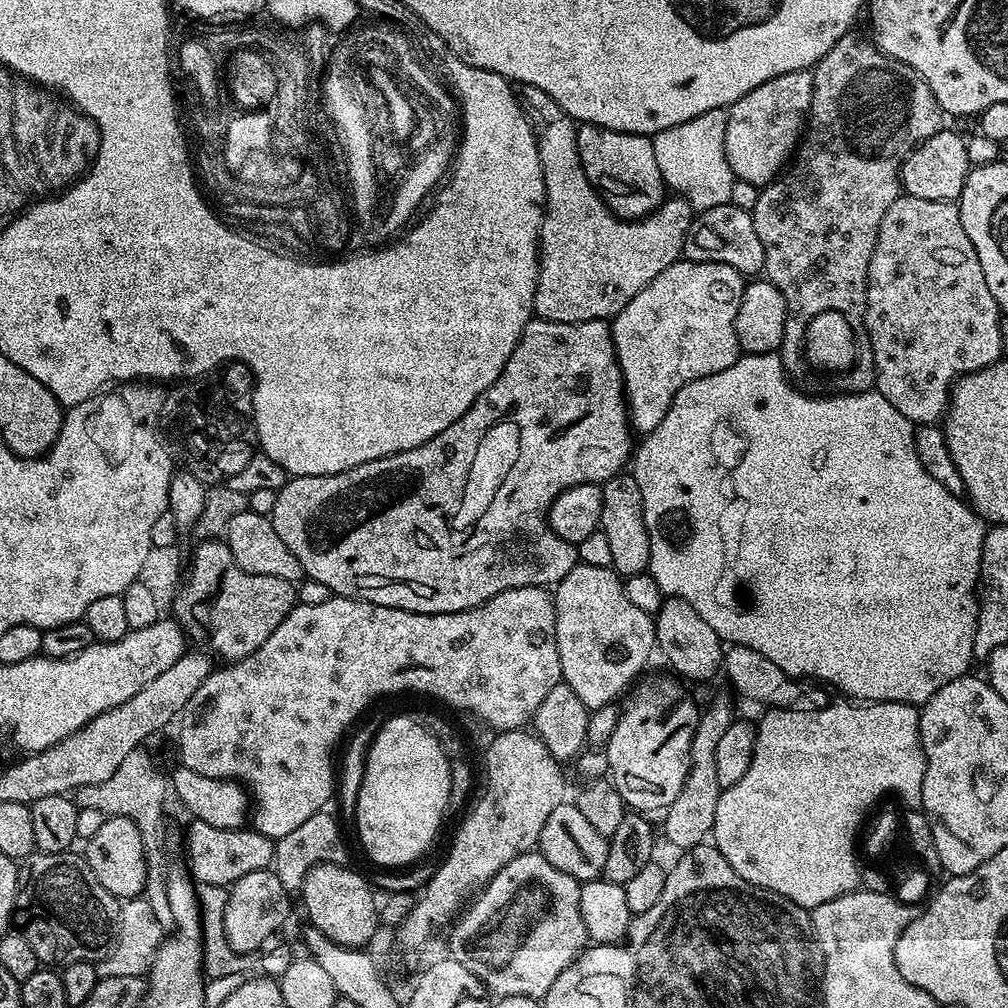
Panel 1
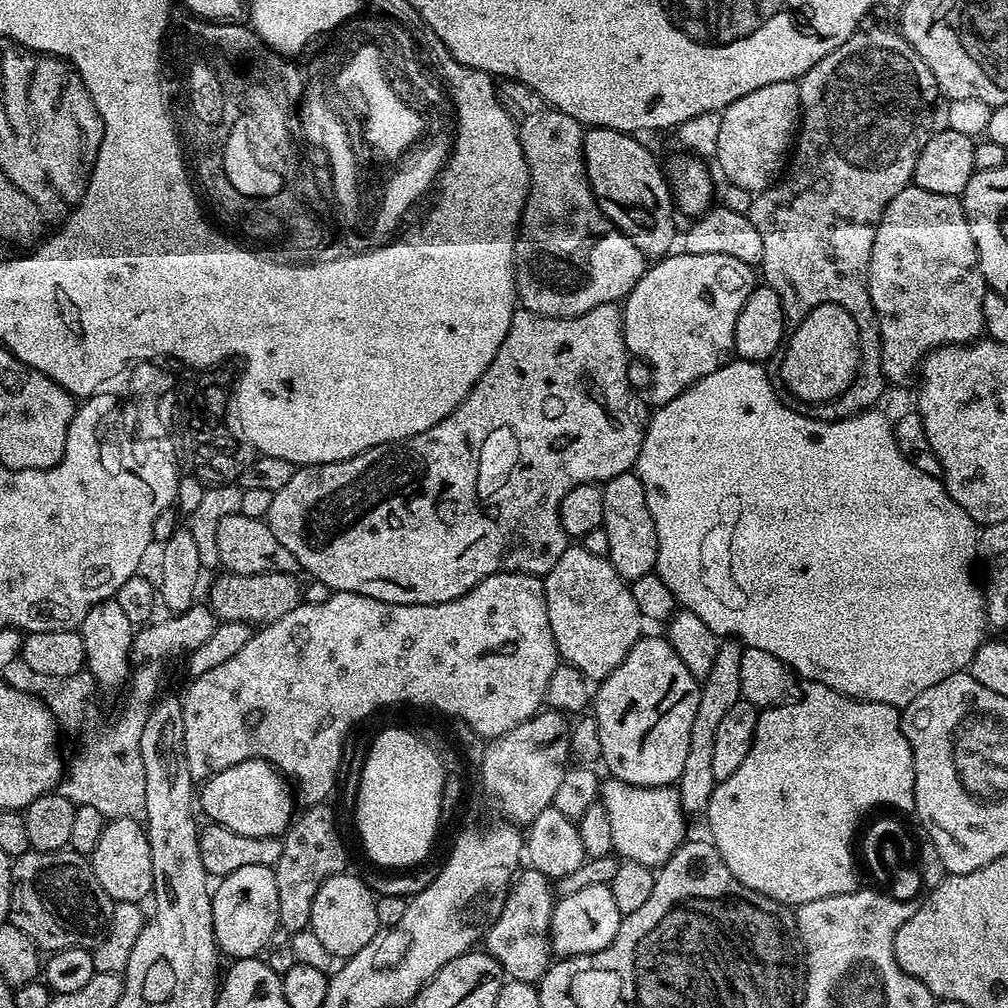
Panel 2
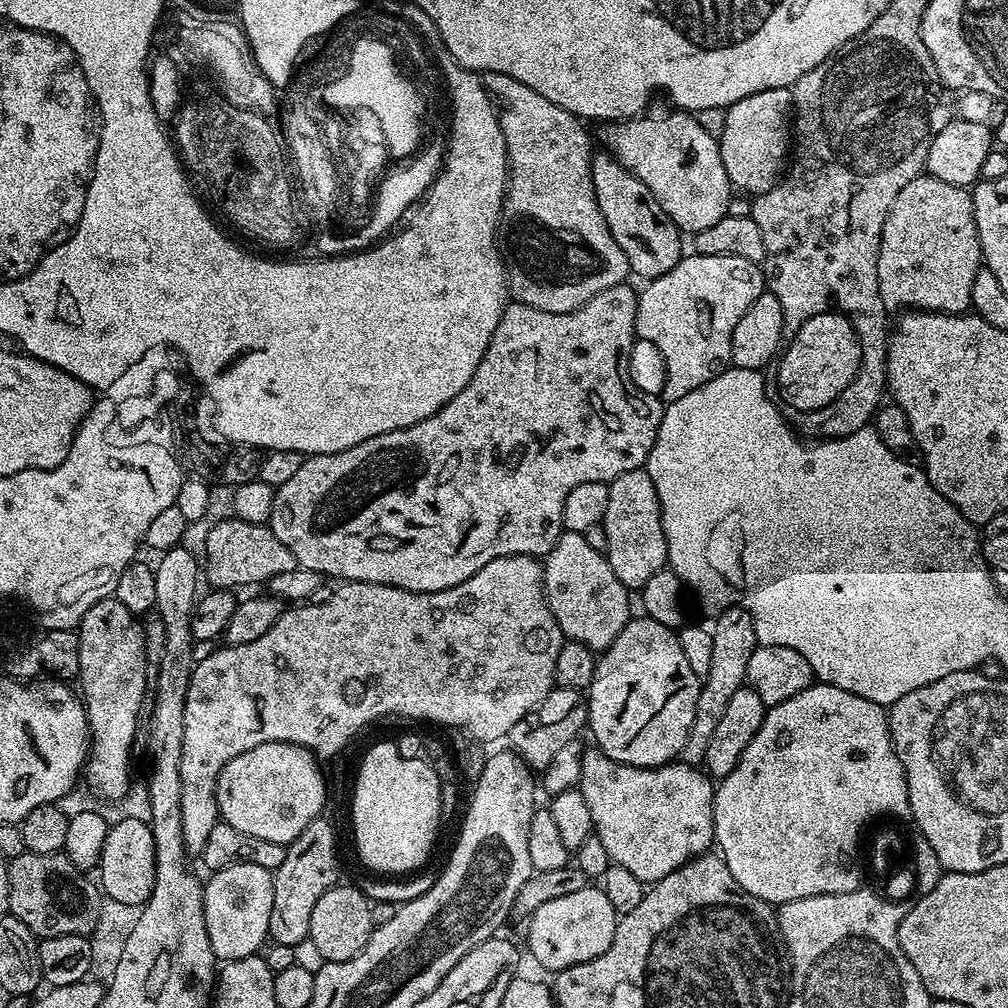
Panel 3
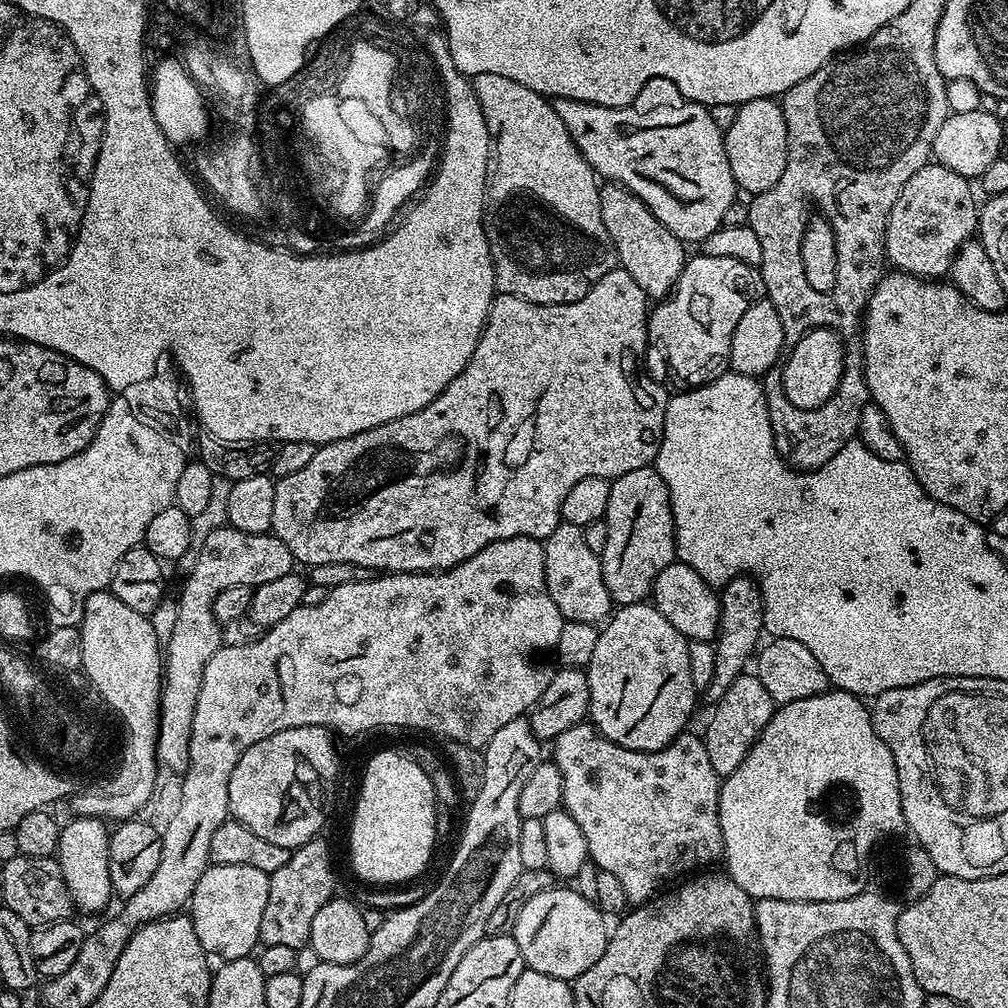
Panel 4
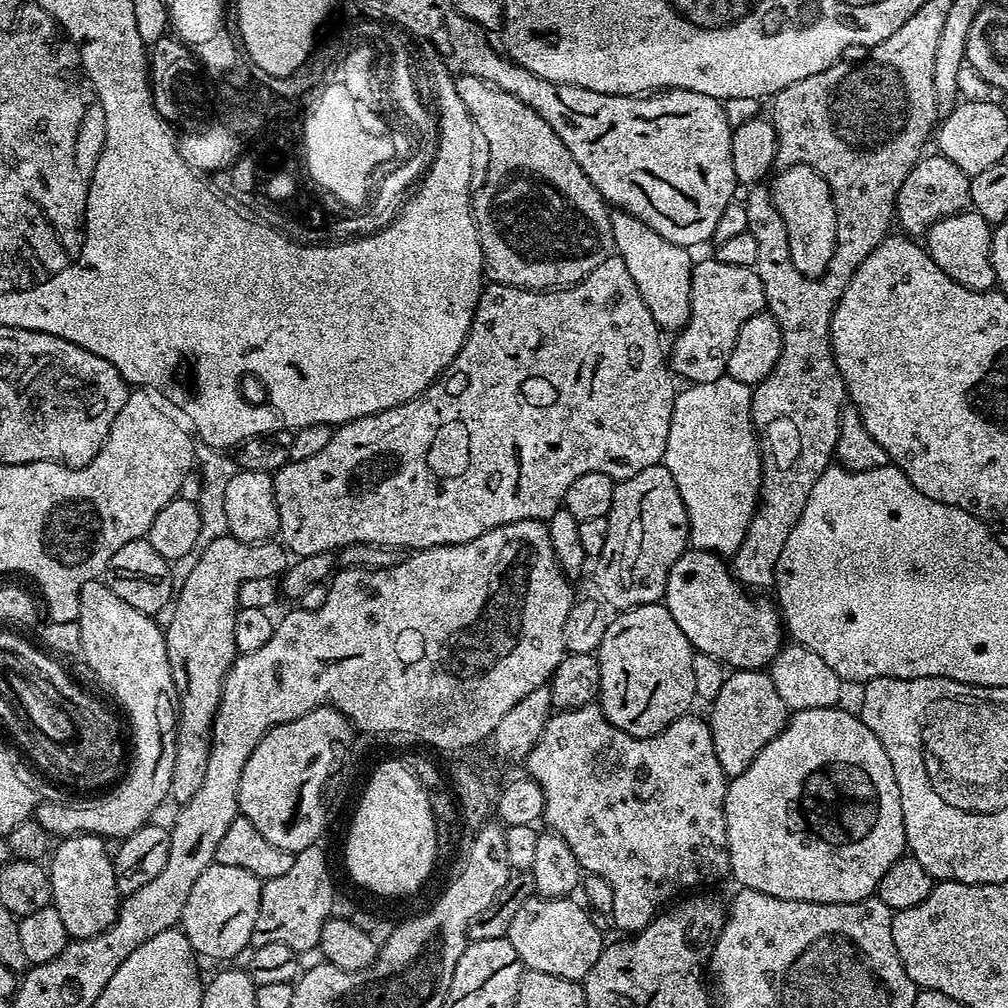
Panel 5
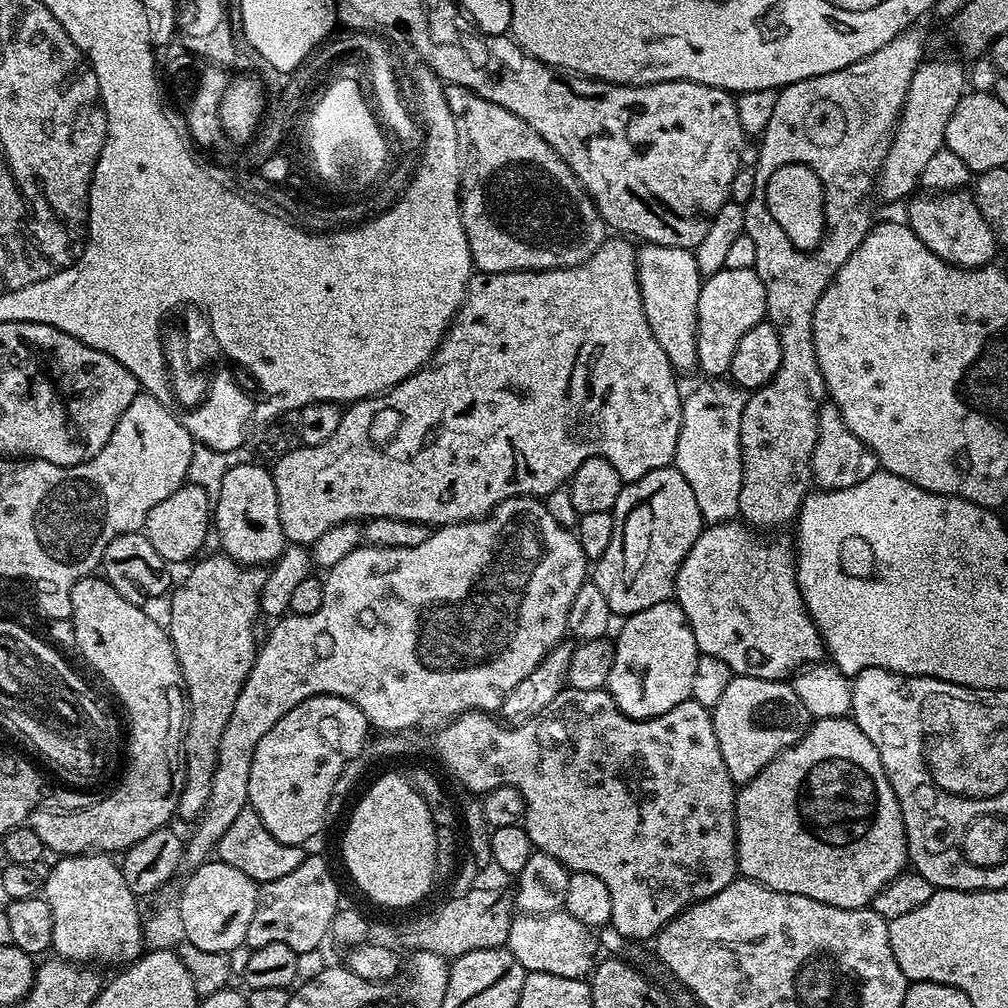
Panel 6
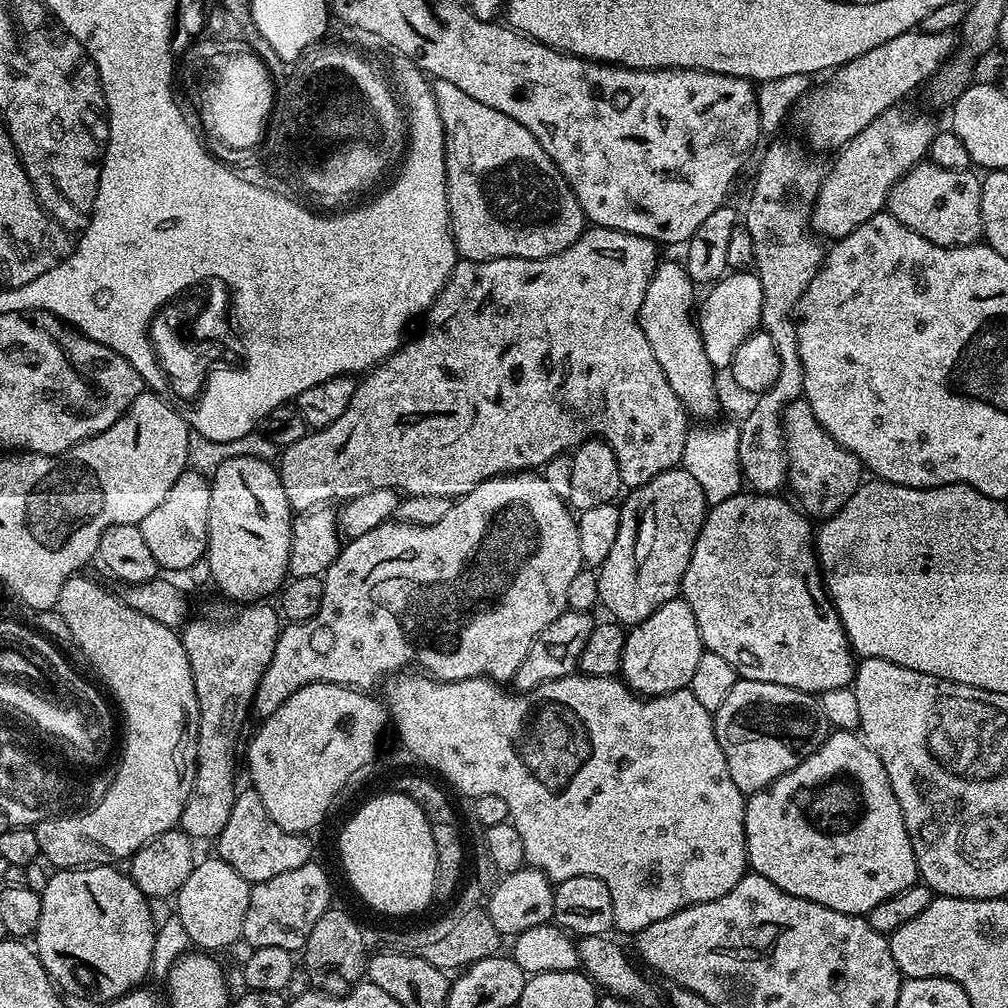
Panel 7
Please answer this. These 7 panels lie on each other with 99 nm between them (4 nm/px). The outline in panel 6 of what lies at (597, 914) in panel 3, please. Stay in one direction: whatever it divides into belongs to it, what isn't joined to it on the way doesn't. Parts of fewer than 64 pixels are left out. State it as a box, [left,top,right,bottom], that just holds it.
[506,910,598,978]

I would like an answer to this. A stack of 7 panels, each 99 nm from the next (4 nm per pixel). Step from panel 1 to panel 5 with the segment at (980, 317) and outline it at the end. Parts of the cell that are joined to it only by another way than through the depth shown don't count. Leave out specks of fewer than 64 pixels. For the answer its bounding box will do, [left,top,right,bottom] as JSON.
[895,154,970,238]

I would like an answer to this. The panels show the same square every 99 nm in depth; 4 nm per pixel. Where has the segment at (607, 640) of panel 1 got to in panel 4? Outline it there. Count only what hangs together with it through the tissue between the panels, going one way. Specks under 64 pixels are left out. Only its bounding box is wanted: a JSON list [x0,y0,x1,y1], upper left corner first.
[543,522,614,625]

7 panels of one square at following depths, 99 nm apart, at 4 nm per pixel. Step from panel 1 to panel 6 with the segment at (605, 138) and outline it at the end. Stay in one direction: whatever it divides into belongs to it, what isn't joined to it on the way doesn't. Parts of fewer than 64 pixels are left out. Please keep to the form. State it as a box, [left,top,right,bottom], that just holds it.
[636,243,702,373]

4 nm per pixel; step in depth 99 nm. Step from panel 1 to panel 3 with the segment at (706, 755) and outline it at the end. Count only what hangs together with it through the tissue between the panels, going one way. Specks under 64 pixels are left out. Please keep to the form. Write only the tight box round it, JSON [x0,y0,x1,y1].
[682,608,758,766]

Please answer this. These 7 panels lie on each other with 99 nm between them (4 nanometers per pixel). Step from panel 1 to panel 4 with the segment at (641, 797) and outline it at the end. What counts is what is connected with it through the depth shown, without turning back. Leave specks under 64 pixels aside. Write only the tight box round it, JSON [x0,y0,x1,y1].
[587,602,698,752]

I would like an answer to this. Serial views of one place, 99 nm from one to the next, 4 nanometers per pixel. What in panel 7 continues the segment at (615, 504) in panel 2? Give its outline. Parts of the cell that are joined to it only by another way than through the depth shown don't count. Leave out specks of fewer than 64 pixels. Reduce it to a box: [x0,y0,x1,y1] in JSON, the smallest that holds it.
[596,466,710,626]

